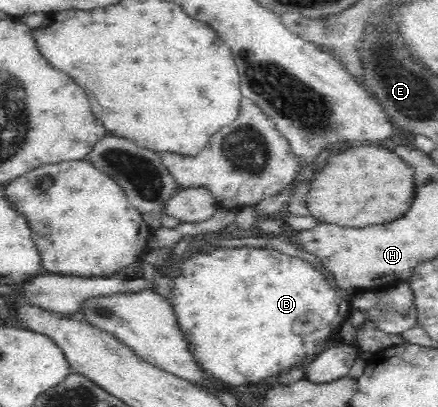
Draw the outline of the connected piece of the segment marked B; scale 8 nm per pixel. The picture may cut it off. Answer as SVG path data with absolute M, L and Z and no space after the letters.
M243 244L240 248L220 247L211 252L197 252L193 257L182 261L179 265L178 272L174 274L175 285L172 291L172 298L169 300L174 307L176 321L180 326L180 331L188 343L188 349L194 356L194 359L202 365L202 369L207 371L211 377L229 383L229 385L243 385L243 383L254 383L261 379L267 379L276 373L283 373L295 367L297 363L303 361L311 354L315 354L317 343L323 338L331 337L342 327L343 316L346 310L345 301L347 295L339 287L330 284L331 279L327 276L326 271L318 271L311 263L304 258L294 257L281 253L275 249L248 247Z

